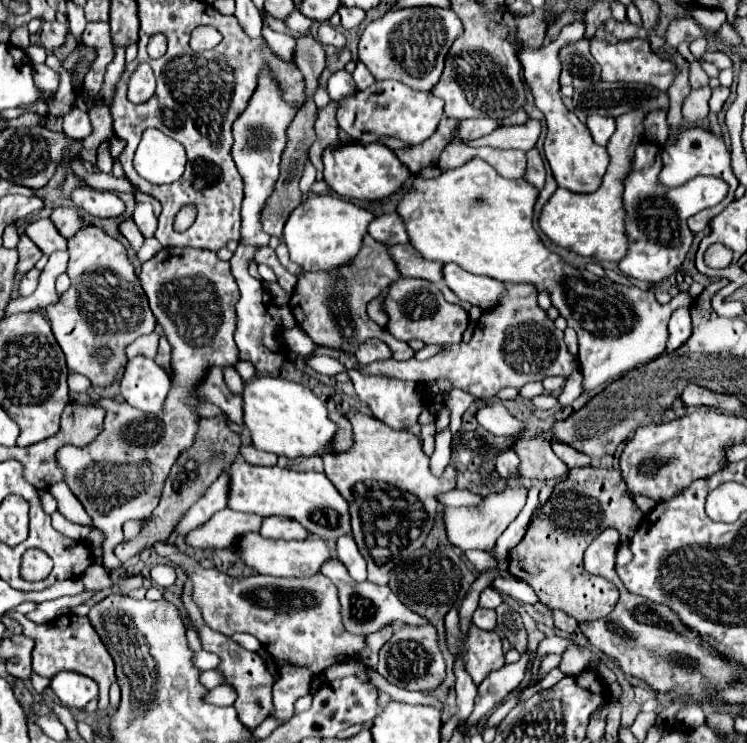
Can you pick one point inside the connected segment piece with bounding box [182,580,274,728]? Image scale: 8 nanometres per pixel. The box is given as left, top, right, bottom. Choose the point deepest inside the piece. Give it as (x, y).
(245, 671)

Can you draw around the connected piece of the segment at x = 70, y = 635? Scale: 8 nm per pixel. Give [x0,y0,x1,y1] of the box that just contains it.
[30,612,116,710]

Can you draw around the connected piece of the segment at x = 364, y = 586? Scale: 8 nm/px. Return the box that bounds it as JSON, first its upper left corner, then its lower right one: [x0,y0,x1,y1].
[320,556,426,636]

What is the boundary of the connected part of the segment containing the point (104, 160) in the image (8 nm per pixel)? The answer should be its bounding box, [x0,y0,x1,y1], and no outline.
[96,142,112,172]

